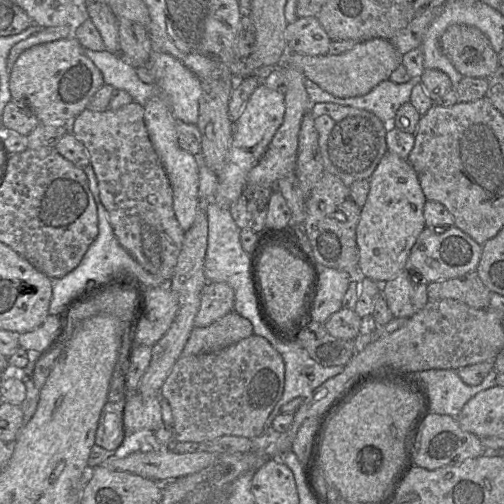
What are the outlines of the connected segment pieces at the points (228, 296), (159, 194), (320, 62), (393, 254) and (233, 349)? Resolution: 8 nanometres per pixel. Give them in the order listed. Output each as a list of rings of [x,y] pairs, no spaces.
[[[207,282],[202,290],[194,327],[208,326],[234,310],[234,291],[227,283]]]
[[[132,101],[117,110],[84,109],[69,123],[69,133],[72,133],[88,152],[90,166],[97,179],[101,203],[107,211],[109,222],[120,245],[147,273],[167,278],[169,281],[177,264],[184,230],[174,213],[170,182],[148,135],[143,106]]]
[[[389,39],[360,41],[352,49],[341,54],[307,55],[285,51],[275,68],[296,68],[324,91],[340,98],[358,97],[370,92],[377,84],[389,80],[392,72],[401,64],[401,55]]]
[[[392,151],[382,157],[370,180],[370,190],[357,226],[359,273],[384,284],[405,271],[405,264],[419,234],[425,228],[423,207],[426,198],[413,167]]]
[[[251,335],[221,351],[181,356],[174,364],[170,374],[165,380],[160,390],[160,397],[164,397],[170,404],[173,415],[173,432],[174,441],[176,442],[204,442],[210,441],[221,436],[241,436],[246,438],[255,438],[260,436],[264,431],[264,425],[276,403],[283,394],[285,383],[285,364],[281,354],[274,348],[274,346],[264,337],[258,335]]]

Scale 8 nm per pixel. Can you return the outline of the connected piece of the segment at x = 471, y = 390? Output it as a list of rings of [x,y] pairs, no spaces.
[[[430,369],[418,373],[408,373],[425,389],[430,400],[430,414],[457,417],[464,405],[477,393],[497,386],[497,372],[493,369],[483,381],[470,386],[465,384],[457,370]]]

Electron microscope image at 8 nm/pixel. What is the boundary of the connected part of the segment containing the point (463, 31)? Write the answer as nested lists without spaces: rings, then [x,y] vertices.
[[[452,24],[438,42],[440,51],[463,77],[489,78],[499,66],[498,53],[476,27]]]

